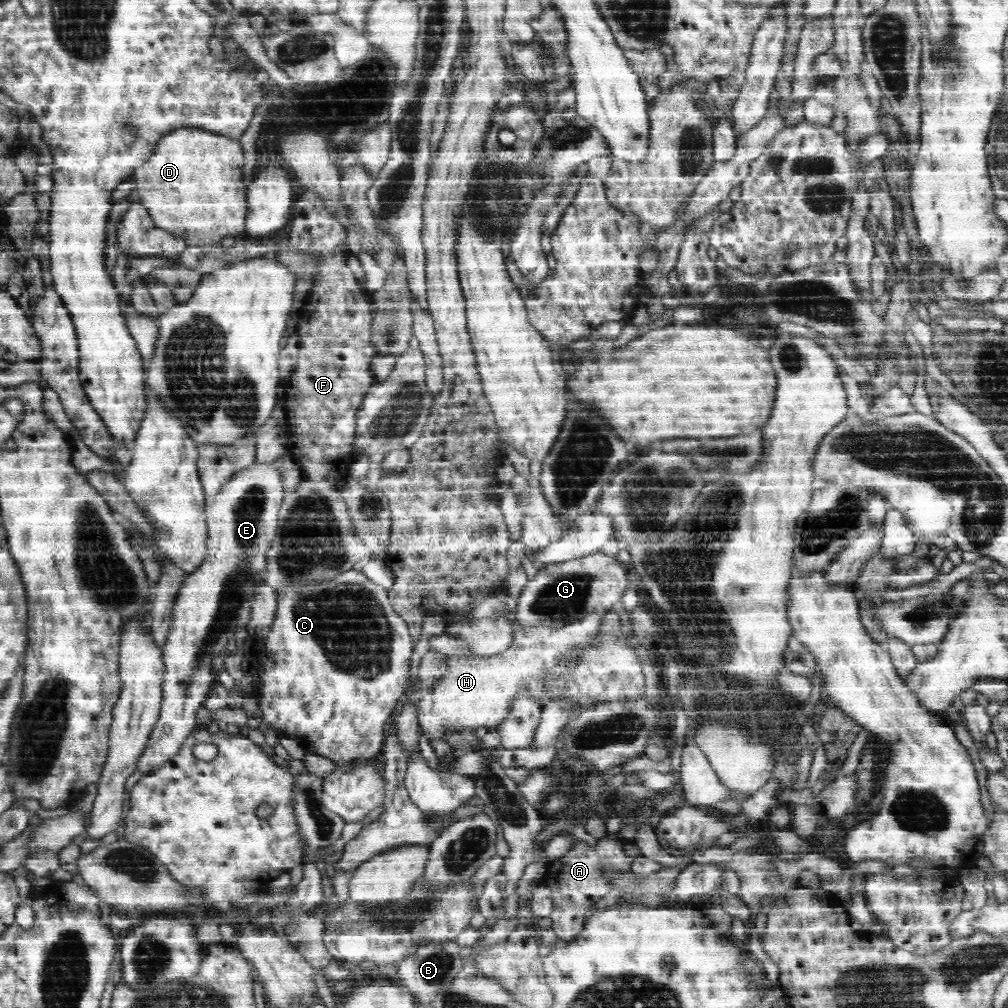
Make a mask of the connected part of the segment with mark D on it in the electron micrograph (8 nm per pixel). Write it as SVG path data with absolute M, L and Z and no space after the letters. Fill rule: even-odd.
M177 129L166 134L152 151L147 162L133 175L141 203L157 227L182 238L188 246L215 245L226 236L235 237L245 231L246 184L242 182L244 152L239 140L218 136L202 129Z

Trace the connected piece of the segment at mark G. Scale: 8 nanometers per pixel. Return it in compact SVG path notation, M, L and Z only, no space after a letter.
M595 552L566 562L545 564L519 595L516 626L563 628L588 614L616 613L623 617L622 598L628 587L626 568L616 557Z

